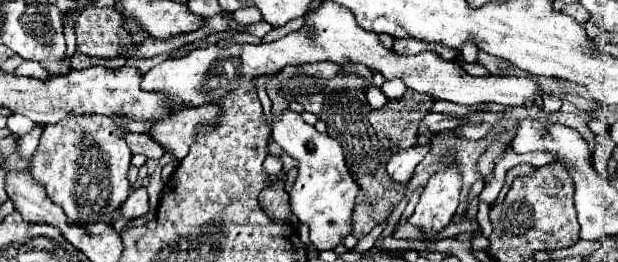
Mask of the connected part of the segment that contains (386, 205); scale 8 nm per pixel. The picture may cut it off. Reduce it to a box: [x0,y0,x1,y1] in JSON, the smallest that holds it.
[323,90,433,240]

